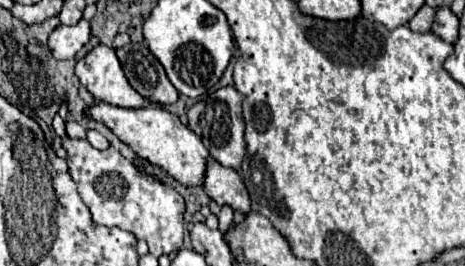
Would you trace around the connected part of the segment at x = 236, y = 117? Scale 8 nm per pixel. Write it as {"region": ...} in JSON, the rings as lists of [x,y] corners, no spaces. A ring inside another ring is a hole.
{"region":[[[222,87],[206,99],[192,105],[188,111],[188,127],[202,137],[210,155],[224,167],[240,169],[244,157],[244,119],[242,119],[242,95],[232,87]]]}

